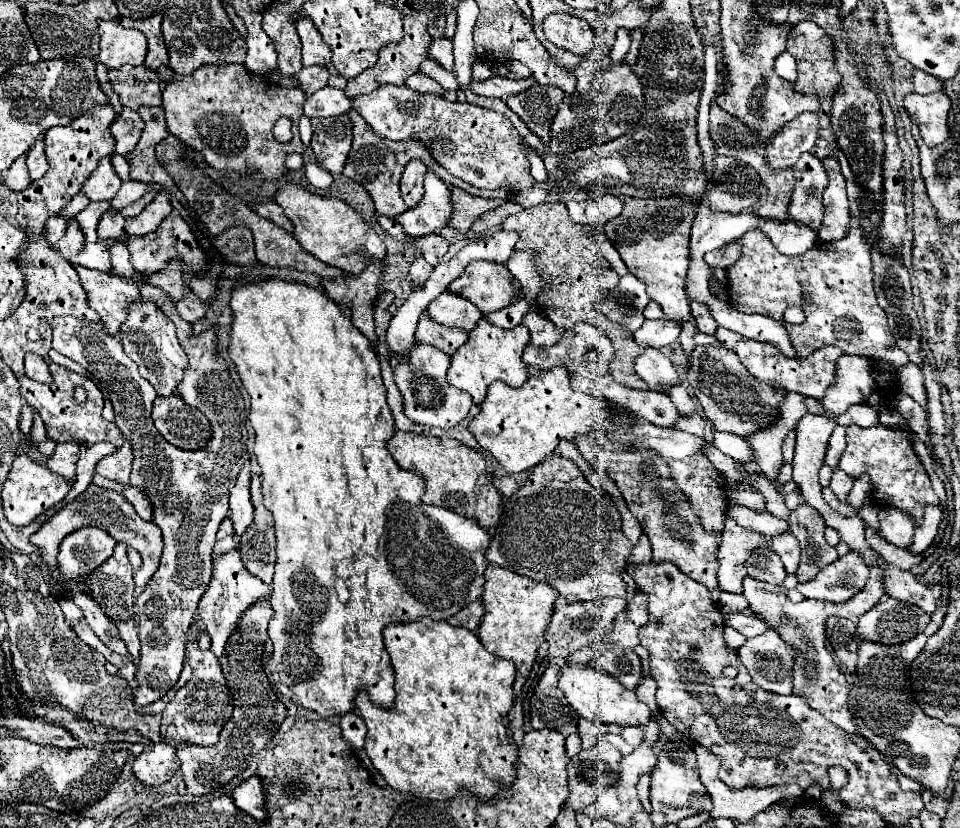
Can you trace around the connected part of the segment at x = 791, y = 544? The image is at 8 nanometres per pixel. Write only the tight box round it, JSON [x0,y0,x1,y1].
[772,534,800,574]

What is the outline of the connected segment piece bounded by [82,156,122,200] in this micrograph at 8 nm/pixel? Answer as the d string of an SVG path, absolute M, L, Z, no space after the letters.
M106 156L100 160L92 178L88 178L84 182L82 192L90 200L112 200L112 192L116 192L120 188L120 184L122 184L122 180L116 176L116 172L110 164L110 156Z

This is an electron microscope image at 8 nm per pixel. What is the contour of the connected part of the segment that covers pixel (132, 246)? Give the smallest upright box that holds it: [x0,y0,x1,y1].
[126,210,206,273]

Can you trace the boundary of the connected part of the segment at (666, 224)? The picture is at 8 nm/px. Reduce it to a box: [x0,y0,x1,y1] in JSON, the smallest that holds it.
[606,198,698,358]

